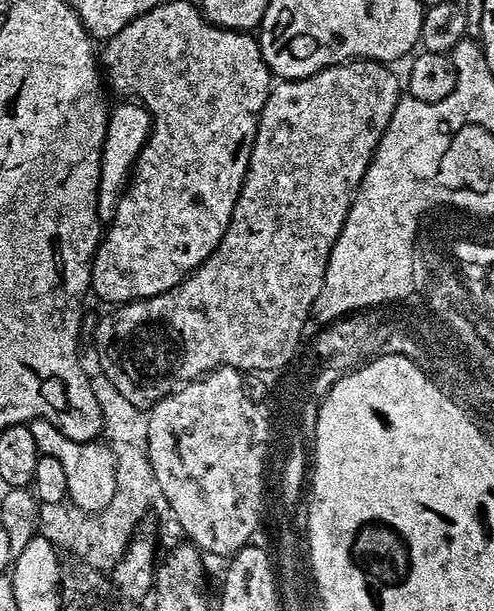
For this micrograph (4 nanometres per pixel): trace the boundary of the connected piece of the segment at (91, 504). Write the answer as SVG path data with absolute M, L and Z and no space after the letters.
M36 418L27 425L34 436L34 444L38 444L40 453L50 456L58 467L59 473L66 482L69 503L73 502L80 510L95 512L106 508L106 504L110 504L110 500L114 500L116 463L112 459L112 450L107 441L70 440L70 436L62 436L62 432L58 432L58 428L54 428L54 424L50 424L44 418Z

